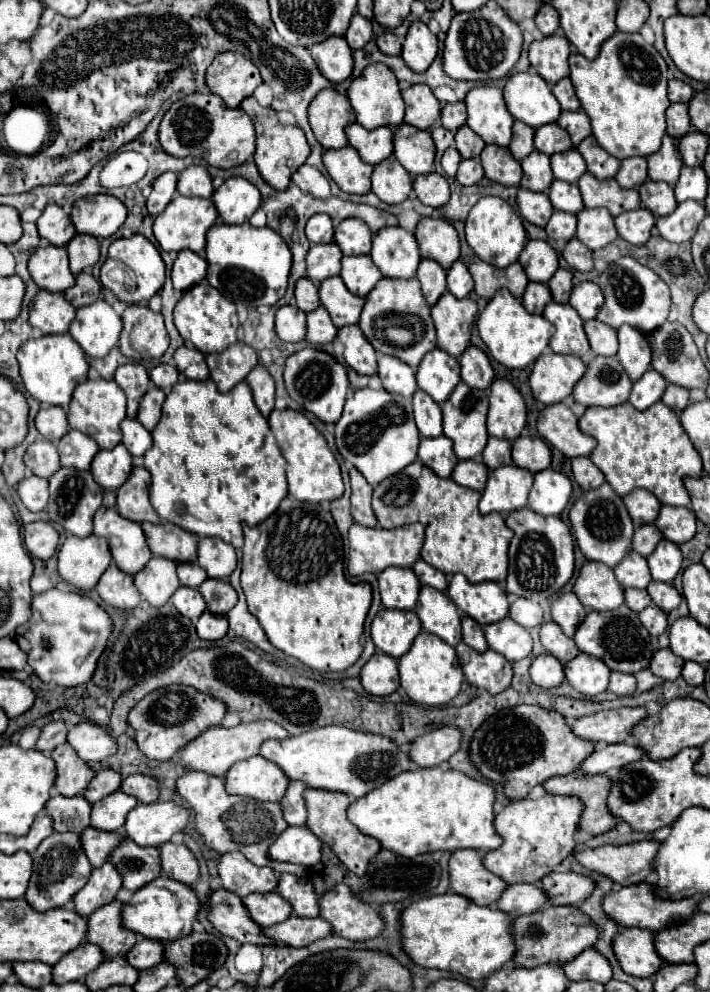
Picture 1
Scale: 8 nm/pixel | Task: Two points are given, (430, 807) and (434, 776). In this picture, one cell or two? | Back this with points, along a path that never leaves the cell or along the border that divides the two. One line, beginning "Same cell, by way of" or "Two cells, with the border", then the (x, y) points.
Same cell, by way of (439, 791)

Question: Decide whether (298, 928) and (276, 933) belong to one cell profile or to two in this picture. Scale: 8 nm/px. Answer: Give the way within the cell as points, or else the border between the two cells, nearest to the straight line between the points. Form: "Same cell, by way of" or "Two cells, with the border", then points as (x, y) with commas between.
Same cell, by way of (288, 934)

